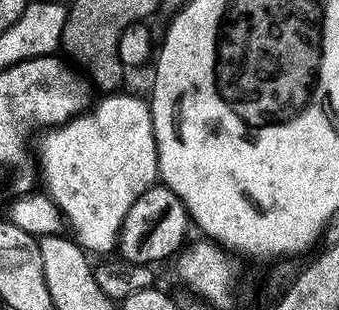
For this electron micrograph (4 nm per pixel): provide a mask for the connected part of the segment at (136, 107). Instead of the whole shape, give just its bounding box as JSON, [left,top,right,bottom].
[36,93,159,253]

